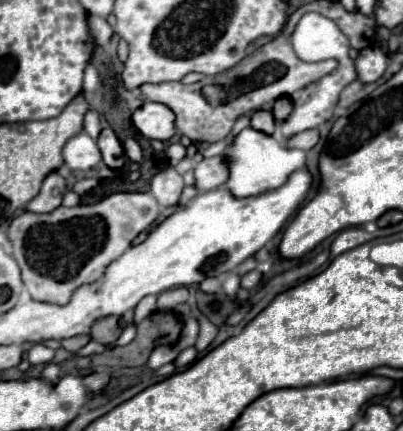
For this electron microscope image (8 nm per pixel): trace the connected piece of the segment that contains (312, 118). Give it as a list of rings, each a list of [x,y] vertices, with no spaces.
[[[345,55],[339,59],[339,67],[319,79],[317,83],[303,89],[303,99],[293,101],[293,113],[285,119],[279,129],[285,139],[295,133],[319,127],[333,117],[333,111],[339,103],[339,93],[357,79],[355,63]]]

